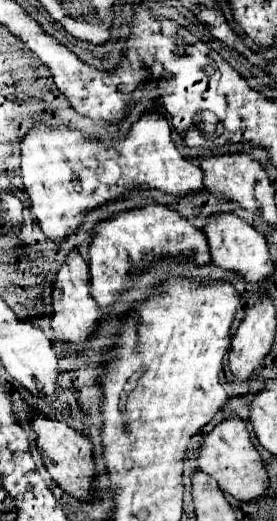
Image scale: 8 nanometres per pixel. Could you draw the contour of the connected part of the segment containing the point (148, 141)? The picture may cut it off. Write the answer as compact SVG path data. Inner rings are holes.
M155 112L141 116L131 134L117 144L87 140L67 126L53 128L47 122L39 122L21 142L21 168L37 222L57 246L79 232L87 212L111 200L121 200L133 190L159 190L173 198L205 190L201 168L177 152L169 122Z

